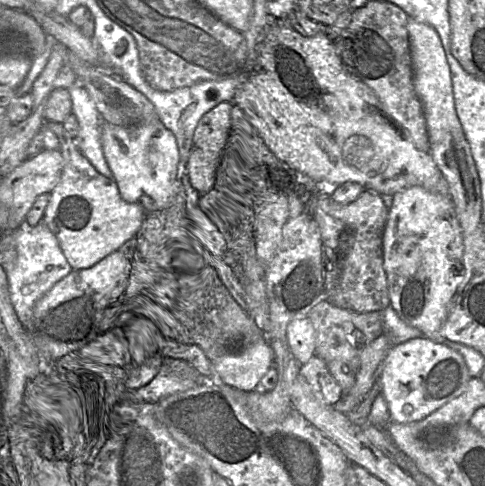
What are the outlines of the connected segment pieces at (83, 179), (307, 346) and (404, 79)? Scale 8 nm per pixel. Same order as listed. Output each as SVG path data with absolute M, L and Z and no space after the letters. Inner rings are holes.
M44 120L42 127L48 128L58 137L63 157L60 181L50 193L42 222L57 238L72 269L87 269L136 237L147 213L140 204L128 203L122 199L114 179L95 170L62 123Z
M308 317L292 320L286 329L286 339L293 357L300 365L316 355L316 333Z
M372 1L353 11L348 28L334 46L346 70L376 94L385 110L405 129L414 146L430 153L426 119L413 84L408 23L409 17L398 6Z

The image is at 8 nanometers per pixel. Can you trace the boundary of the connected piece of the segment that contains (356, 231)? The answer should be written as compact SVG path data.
M314 186L317 192L310 198L308 210L311 210L319 224L324 243L324 279L326 300L336 307L354 312L383 311L390 306L387 277L384 270L383 234L389 209L382 196L371 190L363 191L350 204L338 204L330 198L332 189Z

